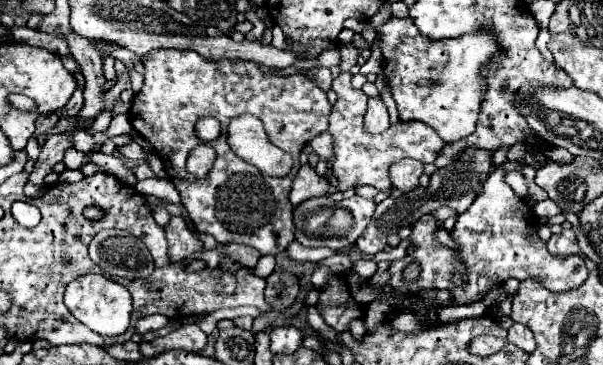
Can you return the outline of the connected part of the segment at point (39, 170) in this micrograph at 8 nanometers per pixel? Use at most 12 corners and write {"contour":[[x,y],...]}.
{"contour":[[72,132],[52,134],[40,148],[32,184],[44,184],[46,174],[62,162],[72,144]]}

